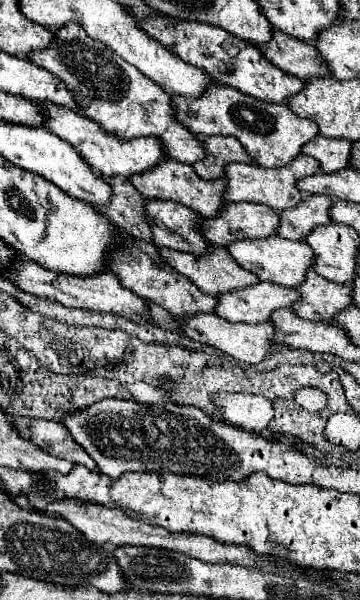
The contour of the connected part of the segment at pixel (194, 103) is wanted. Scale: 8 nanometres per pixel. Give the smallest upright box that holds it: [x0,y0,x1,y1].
[171,85,319,169]

